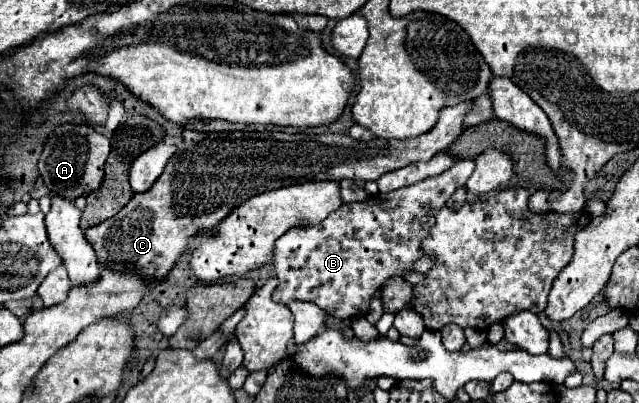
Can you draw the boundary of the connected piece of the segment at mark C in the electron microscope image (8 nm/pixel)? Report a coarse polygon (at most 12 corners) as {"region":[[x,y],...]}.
{"region":[[184,130],[152,190],[86,230],[164,280],[186,240],[266,190],[378,180],[464,132],[410,140]]}

